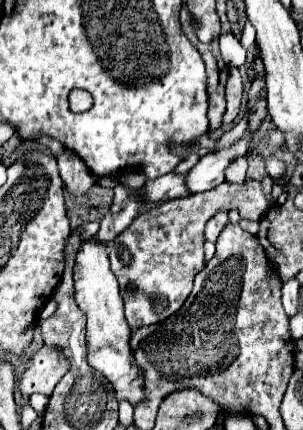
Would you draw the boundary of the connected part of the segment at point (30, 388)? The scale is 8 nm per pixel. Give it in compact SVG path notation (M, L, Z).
M42 346L42 350L38 350L30 360L24 378L20 380L22 394L30 396L34 392L42 392L44 396L50 396L66 368L68 360L62 354L56 354L56 350L48 350L46 346Z

